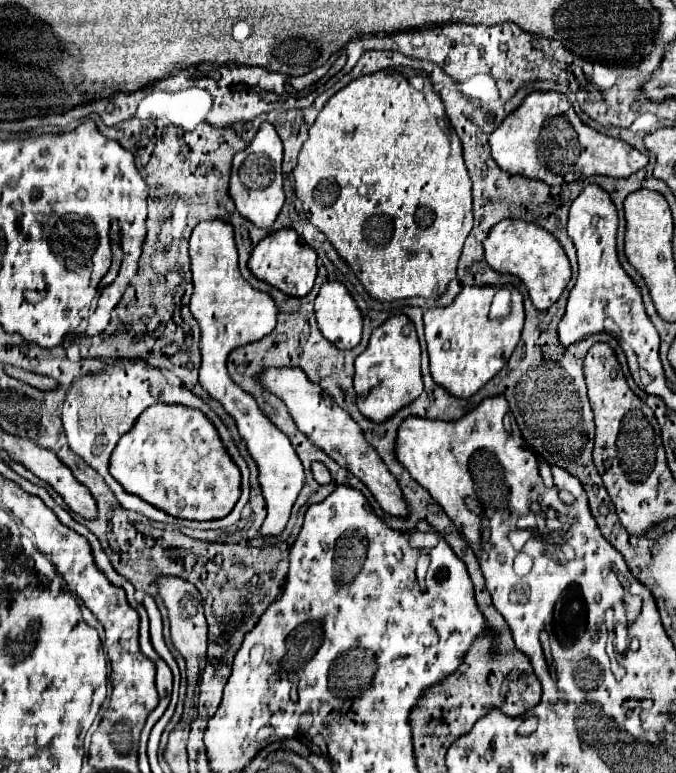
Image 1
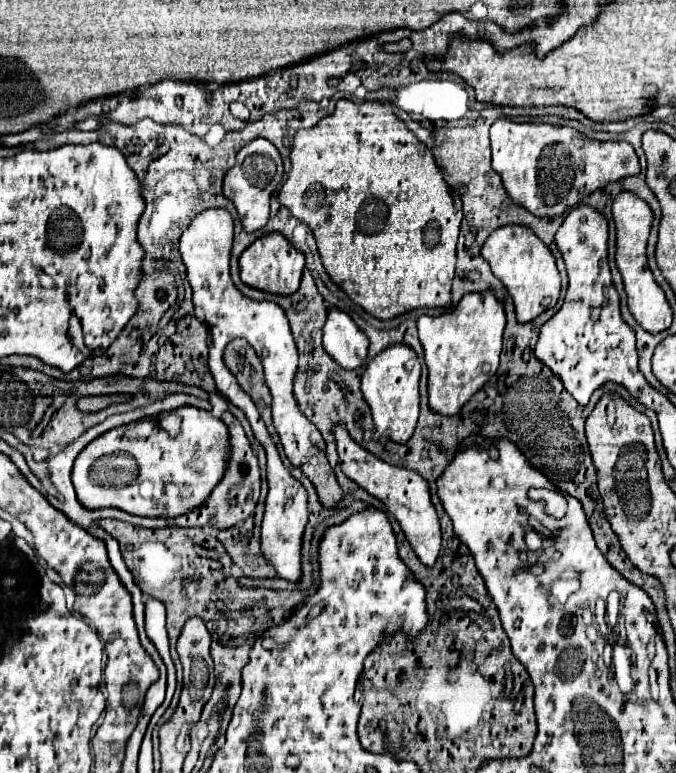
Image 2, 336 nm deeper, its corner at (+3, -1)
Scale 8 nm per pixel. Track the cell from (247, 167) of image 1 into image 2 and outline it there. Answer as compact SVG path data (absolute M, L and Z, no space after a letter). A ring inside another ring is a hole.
M256 138L238 152L236 164L224 176L224 196L234 202L246 232L256 232L266 226L270 216L270 196L278 184L282 184L282 174L280 152L266 138Z

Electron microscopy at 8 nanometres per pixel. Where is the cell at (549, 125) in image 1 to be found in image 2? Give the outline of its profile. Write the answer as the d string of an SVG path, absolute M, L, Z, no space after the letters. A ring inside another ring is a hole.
M498 120L490 128L490 144L492 168L500 174L510 198L538 216L560 216L608 182L640 172L638 156L628 142L590 140L568 126Z

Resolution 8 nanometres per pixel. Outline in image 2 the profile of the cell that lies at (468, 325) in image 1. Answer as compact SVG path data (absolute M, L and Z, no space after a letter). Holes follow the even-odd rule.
M464 294L452 312L418 318L418 336L428 366L430 408L454 416L496 374L506 326L504 304L492 294Z

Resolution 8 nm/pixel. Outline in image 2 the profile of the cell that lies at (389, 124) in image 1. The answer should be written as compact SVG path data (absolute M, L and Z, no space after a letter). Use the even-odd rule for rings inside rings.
M338 100L336 110L330 116L324 116L316 126L308 130L298 130L292 142L292 152L290 152L290 162L292 170L278 192L278 200L292 210L292 214L306 222L316 238L318 252L322 258L322 264L328 272L328 276L358 304L362 306L368 314L376 316L378 320L390 320L398 314L410 312L414 308L446 308L450 306L450 282L454 278L454 264L456 264L456 242L458 242L458 232L460 232L460 222L462 222L462 200L460 196L446 184L442 178L440 168L434 162L432 152L412 136L410 142L410 130L406 124L392 112L390 102L352 102L352 100Z

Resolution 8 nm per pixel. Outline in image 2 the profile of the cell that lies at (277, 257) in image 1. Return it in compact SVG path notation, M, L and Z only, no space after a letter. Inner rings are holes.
M274 232L274 234L264 234L258 238L254 244L250 244L242 256L240 256L240 278L244 284L272 292L272 294L294 294L300 286L300 278L304 272L304 254L290 246L290 242Z

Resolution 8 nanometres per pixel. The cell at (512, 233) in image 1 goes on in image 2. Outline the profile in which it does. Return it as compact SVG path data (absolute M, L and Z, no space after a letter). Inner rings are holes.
M502 226L494 230L482 246L482 258L490 264L494 276L502 280L510 292L518 322L530 322L548 306L554 306L560 296L560 272L546 244L526 226Z

